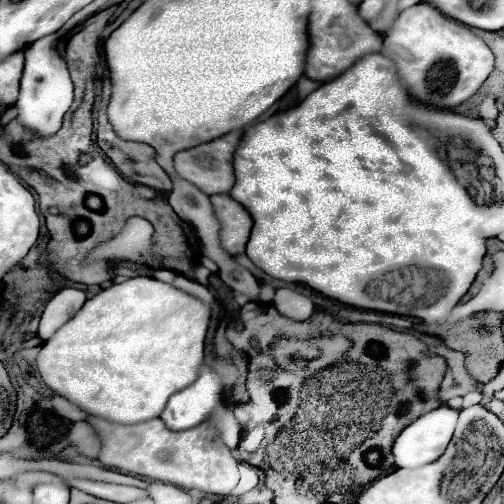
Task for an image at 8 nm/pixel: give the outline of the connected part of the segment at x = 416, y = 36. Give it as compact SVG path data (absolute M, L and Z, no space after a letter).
M421 2L401 12L395 26L383 36L381 54L389 56L409 94L435 108L453 108L471 98L493 70L493 52L469 26Z

